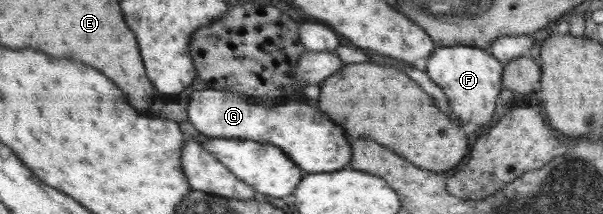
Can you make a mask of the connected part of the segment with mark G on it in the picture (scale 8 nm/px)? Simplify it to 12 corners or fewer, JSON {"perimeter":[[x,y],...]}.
{"perimeter":[[194,91],[198,132],[281,148],[305,173],[344,169],[344,130],[303,93],[274,106]]}

